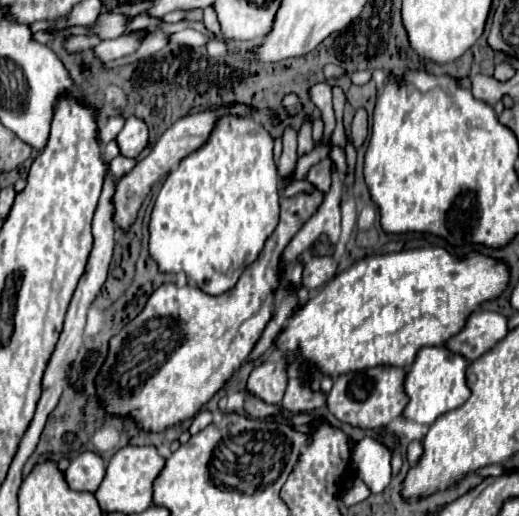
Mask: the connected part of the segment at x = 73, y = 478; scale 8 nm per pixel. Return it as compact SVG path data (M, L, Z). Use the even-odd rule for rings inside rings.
M84 451L76 459L72 459L64 475L74 491L94 493L104 479L104 471L106 471L106 461L94 451Z

